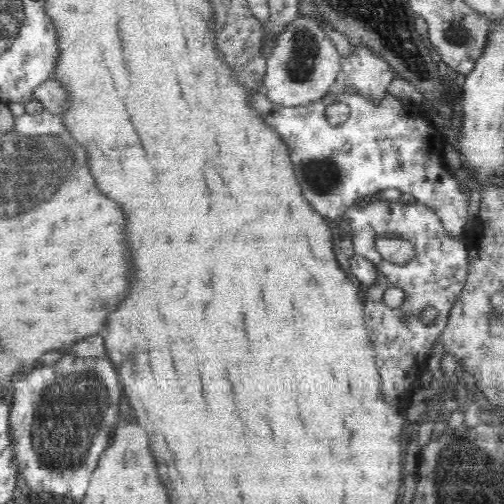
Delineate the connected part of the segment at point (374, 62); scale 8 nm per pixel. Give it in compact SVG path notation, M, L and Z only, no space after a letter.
M354 45L347 57L341 57L337 82L355 86L358 95L377 103L387 92L394 69L387 60L368 45Z

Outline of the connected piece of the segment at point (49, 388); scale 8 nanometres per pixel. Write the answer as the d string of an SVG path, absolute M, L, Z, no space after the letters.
M106 357L47 359L14 380L9 424L19 472L32 492L66 495L79 502L88 491L98 458L120 420L117 371Z

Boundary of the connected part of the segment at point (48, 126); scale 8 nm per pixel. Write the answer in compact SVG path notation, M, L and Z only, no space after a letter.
M42 111L40 114L24 113L22 116L14 116L13 135L24 137L36 137L42 135L66 135L66 125L62 116L50 111Z

